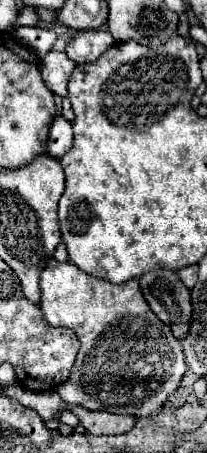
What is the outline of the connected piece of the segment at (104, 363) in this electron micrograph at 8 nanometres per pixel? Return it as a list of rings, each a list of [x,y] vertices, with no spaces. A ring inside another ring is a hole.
[[[49,259],[47,267],[41,271],[39,287],[41,287],[39,305],[43,309],[45,319],[53,327],[73,329],[81,343],[69,379],[57,387],[57,393],[63,397],[63,401],[71,405],[83,405],[87,409],[105,409],[109,413],[133,417],[147,417],[157,413],[161,405],[167,401],[167,395],[177,389],[181,377],[187,371],[187,365],[181,343],[173,337],[171,329],[167,329],[167,325],[163,325],[163,321],[159,321],[155,313],[149,309],[139,289],[139,283],[131,279],[125,281],[123,285],[115,285],[109,283],[107,279],[91,277],[83,269],[75,267],[71,261],[61,263],[57,259]]]

